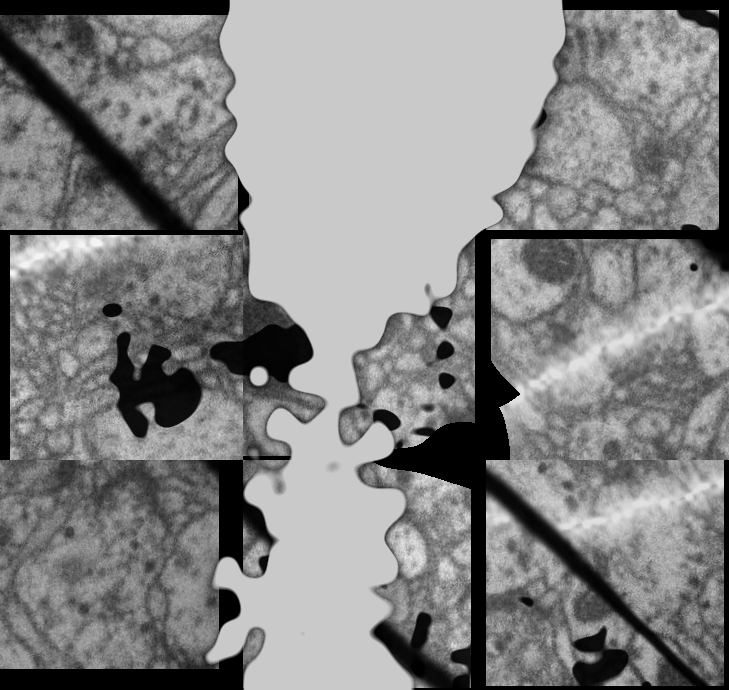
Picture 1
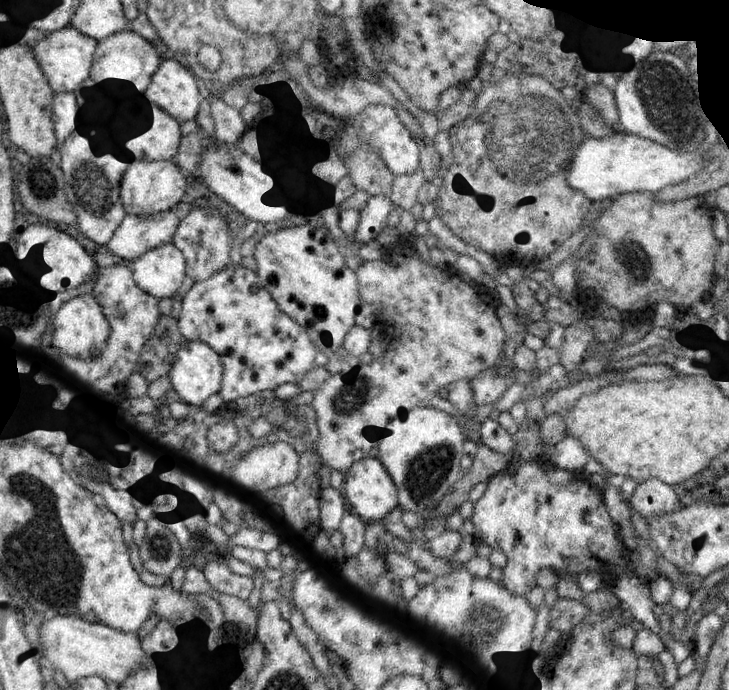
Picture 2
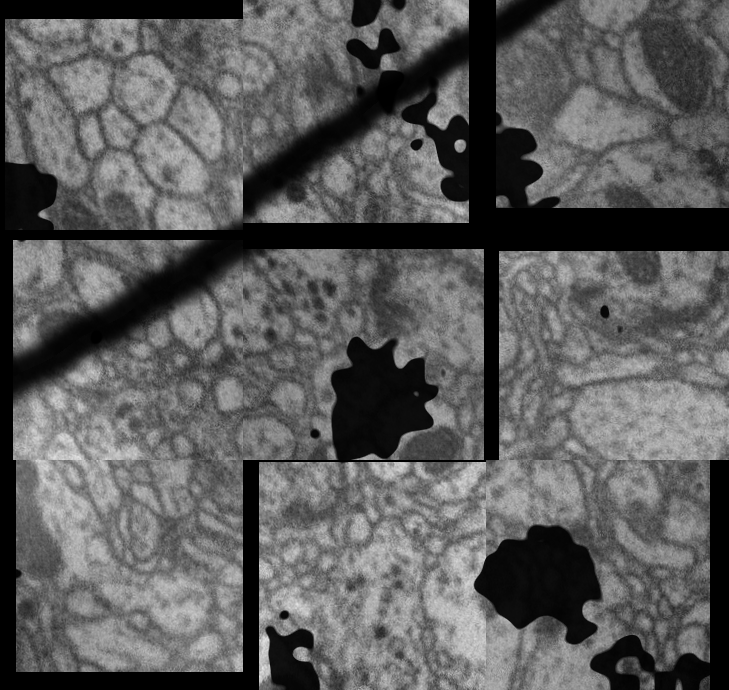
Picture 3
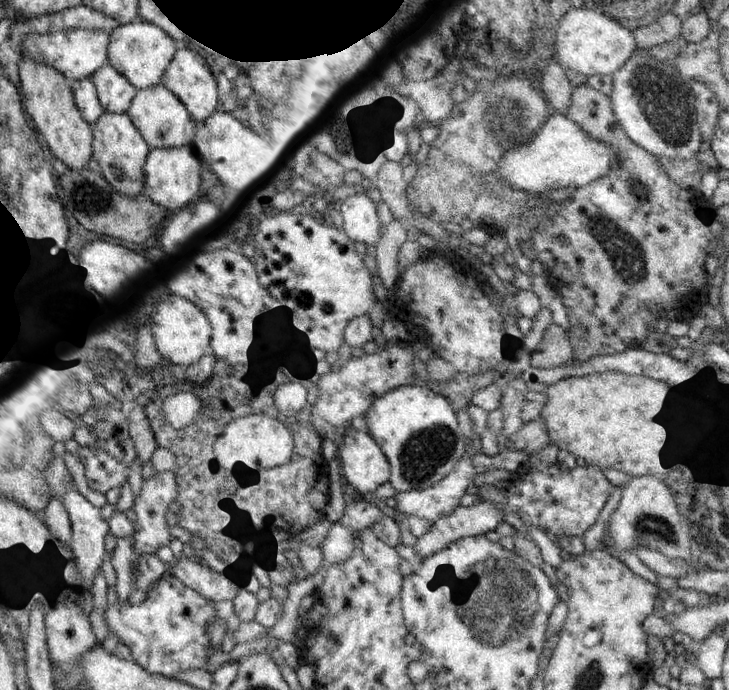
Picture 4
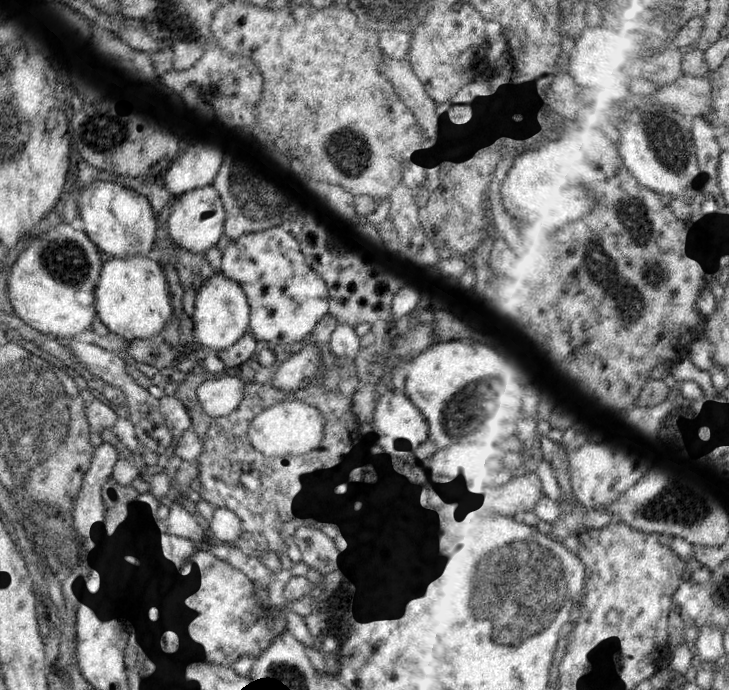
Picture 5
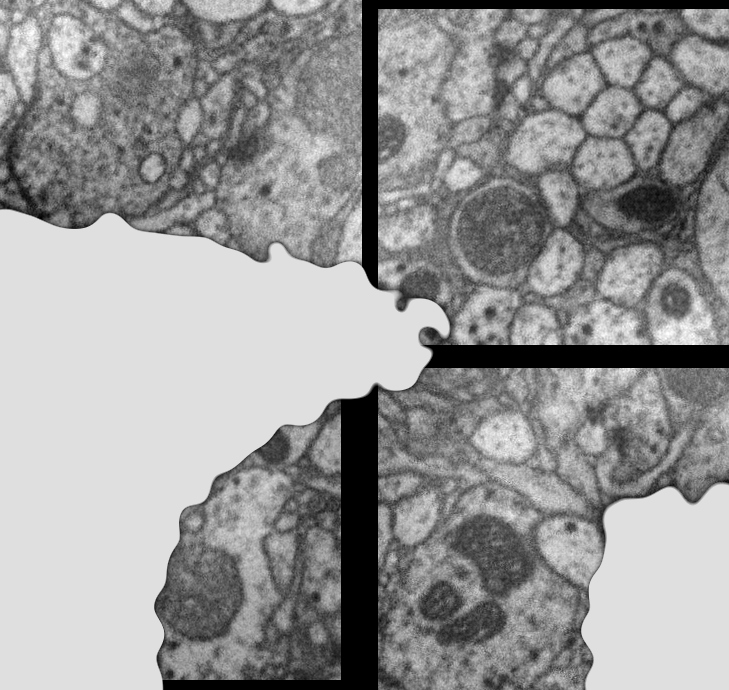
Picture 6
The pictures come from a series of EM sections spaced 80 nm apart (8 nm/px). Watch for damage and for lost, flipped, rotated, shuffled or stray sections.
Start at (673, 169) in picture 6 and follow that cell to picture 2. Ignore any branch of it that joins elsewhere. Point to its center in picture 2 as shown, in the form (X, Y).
(26, 100)

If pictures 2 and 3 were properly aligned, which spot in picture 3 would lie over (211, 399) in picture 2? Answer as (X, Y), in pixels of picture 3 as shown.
(212, 350)

